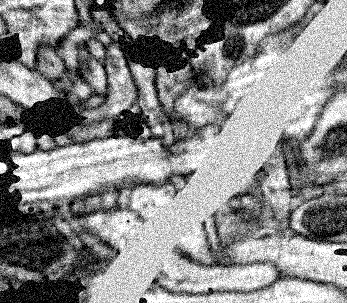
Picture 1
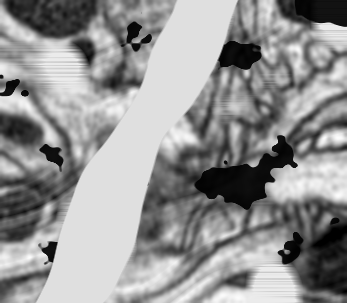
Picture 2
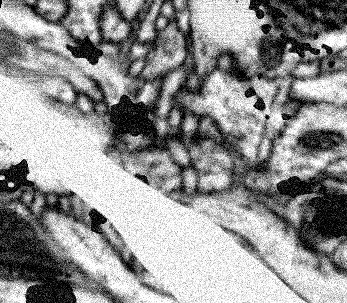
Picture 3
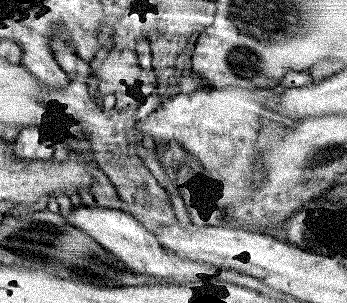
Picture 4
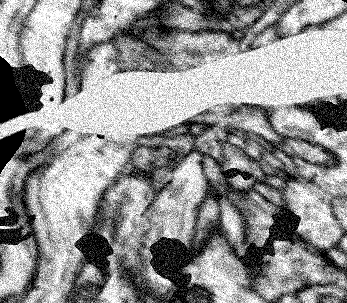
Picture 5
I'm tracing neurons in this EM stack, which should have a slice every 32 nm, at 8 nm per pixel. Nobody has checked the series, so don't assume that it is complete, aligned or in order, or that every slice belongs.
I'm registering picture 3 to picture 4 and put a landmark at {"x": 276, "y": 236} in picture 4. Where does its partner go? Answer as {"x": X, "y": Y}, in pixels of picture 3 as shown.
{"x": 279, "y": 215}

